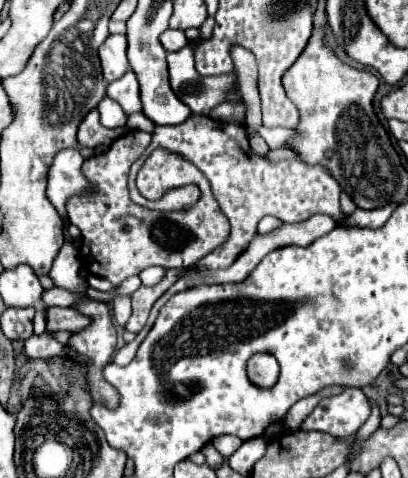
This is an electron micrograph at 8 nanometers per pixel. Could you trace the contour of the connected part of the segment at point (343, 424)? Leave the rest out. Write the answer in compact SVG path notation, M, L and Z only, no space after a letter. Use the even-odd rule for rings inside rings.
M344 389L340 395L322 399L302 423L304 431L330 433L336 439L350 439L370 417L370 403L362 389Z

